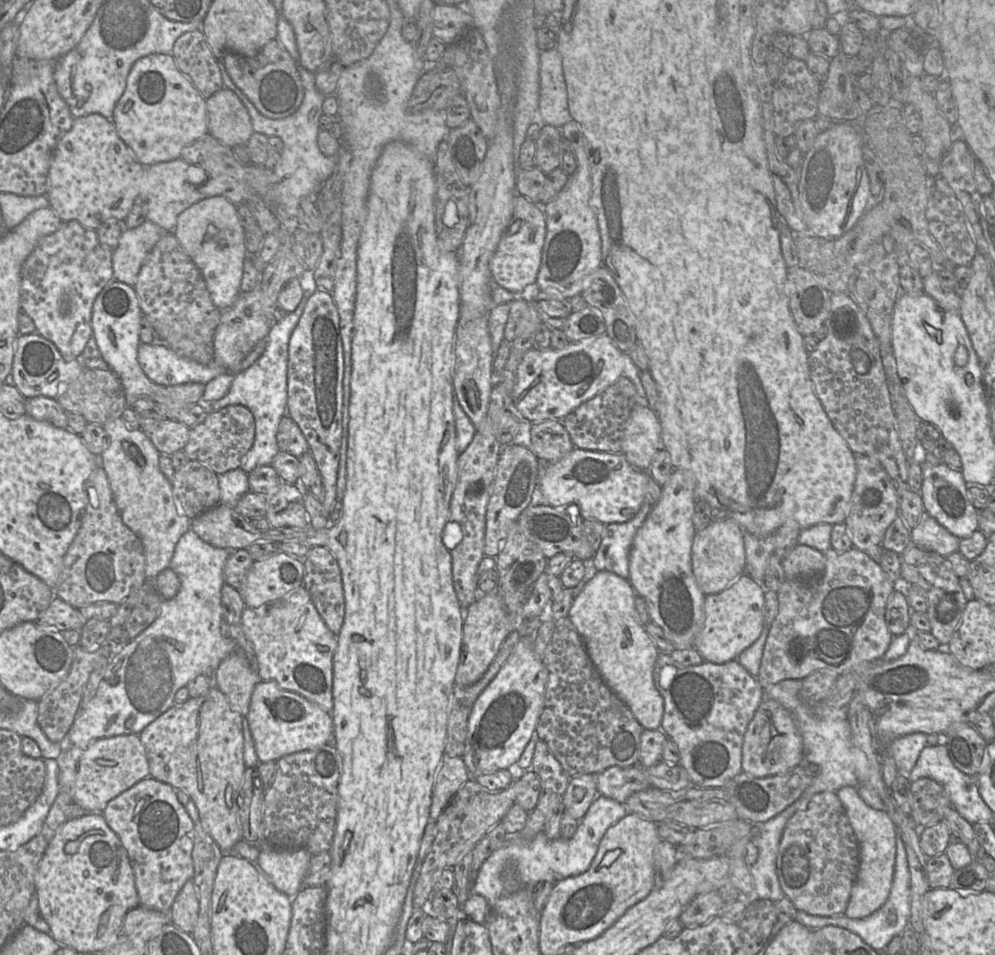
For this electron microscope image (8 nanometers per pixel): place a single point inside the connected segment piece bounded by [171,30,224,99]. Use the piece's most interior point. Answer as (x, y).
(193, 57)

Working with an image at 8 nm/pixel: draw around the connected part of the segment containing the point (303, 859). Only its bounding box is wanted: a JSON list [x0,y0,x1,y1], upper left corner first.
[257,848,311,898]

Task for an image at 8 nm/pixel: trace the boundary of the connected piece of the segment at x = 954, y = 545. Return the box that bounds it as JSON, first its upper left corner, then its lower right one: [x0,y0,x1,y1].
[911,510,959,556]

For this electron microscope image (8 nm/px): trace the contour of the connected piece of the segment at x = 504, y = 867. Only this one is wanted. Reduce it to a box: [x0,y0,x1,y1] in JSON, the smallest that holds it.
[470,795,629,911]

